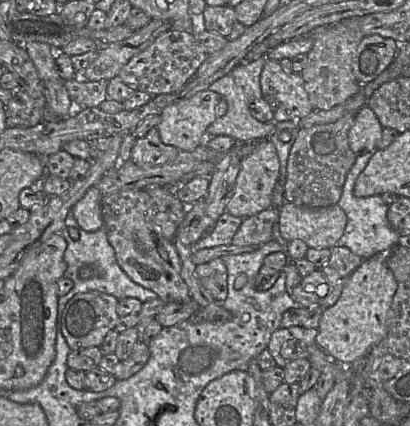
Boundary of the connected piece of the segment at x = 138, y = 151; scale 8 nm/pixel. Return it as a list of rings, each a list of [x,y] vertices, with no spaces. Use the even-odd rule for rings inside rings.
[[[153,128],[145,137],[136,139],[130,161],[141,167],[158,166],[174,160],[179,152],[175,147],[163,144],[157,128]]]

